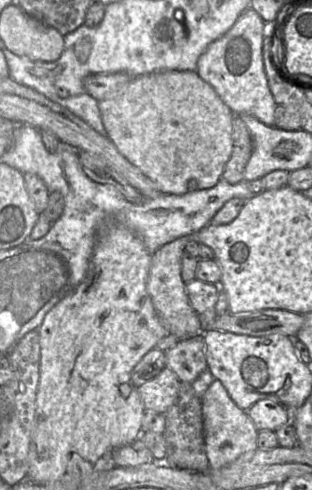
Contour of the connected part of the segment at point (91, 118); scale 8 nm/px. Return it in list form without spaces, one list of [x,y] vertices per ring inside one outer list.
[[[53,87],[51,89],[51,95],[49,95],[49,100],[70,110],[73,114],[91,126],[96,132],[106,135],[98,106],[99,101],[94,99],[90,94],[83,93],[77,96],[61,98]]]

